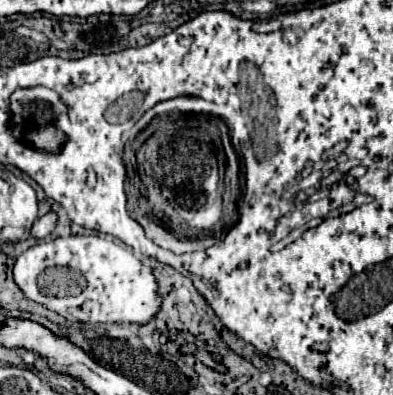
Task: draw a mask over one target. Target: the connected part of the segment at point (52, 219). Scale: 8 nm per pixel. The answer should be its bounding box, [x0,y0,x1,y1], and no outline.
[31,212,57,238]

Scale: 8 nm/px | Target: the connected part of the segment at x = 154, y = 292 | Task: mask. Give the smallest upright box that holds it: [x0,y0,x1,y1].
[13,234,163,324]

